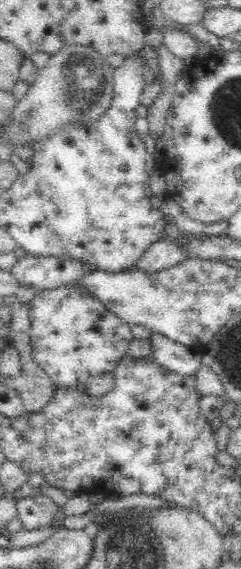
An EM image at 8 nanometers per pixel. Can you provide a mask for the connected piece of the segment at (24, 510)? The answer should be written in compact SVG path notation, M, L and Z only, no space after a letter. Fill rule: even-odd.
M41 491L17 500L18 517L25 530L36 530L50 525L60 511L59 509L60 507Z

